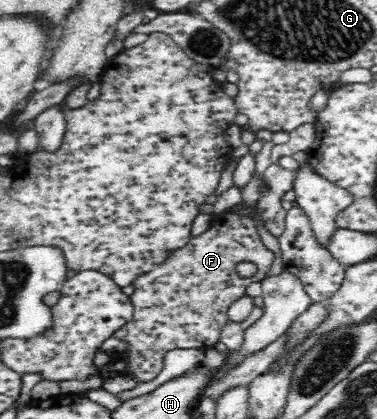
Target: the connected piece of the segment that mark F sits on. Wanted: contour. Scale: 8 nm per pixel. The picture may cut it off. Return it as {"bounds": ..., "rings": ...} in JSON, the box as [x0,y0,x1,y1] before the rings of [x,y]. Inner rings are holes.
{"bounds":[109,213,275,384],"rings":[[[222,213],[216,216],[213,220],[213,225],[211,225],[206,232],[203,232],[198,236],[192,236],[192,238],[189,240],[189,243],[187,243],[187,246],[183,246],[181,249],[176,249],[176,251],[173,251],[169,257],[165,259],[165,263],[163,263],[163,265],[150,273],[140,275],[137,277],[137,279],[135,279],[135,281],[133,281],[132,286],[134,287],[134,292],[130,295],[131,303],[134,305],[133,317],[128,322],[125,322],[125,325],[122,325],[119,329],[117,329],[117,331],[112,333],[112,337],[115,337],[115,339],[119,339],[119,341],[123,341],[123,343],[125,343],[125,349],[121,353],[109,354],[110,359],[112,361],[120,361],[121,363],[124,363],[126,368],[122,371],[122,373],[126,373],[126,375],[131,377],[131,379],[134,379],[137,384],[147,383],[147,381],[155,379],[155,377],[161,373],[161,370],[164,366],[164,355],[167,353],[167,351],[171,351],[172,349],[204,350],[213,346],[215,342],[218,342],[220,339],[221,328],[230,320],[228,316],[229,306],[233,304],[235,300],[238,300],[243,294],[245,294],[245,289],[247,289],[251,283],[255,283],[256,281],[261,282],[267,277],[267,273],[269,273],[269,269],[271,269],[273,261],[275,261],[273,252],[271,252],[271,250],[269,250],[267,246],[263,244],[261,235],[257,230],[257,226],[250,217],[233,213]],[[239,262],[254,263],[258,269],[257,273],[255,273],[253,277],[241,277],[235,269],[235,264]]]}

